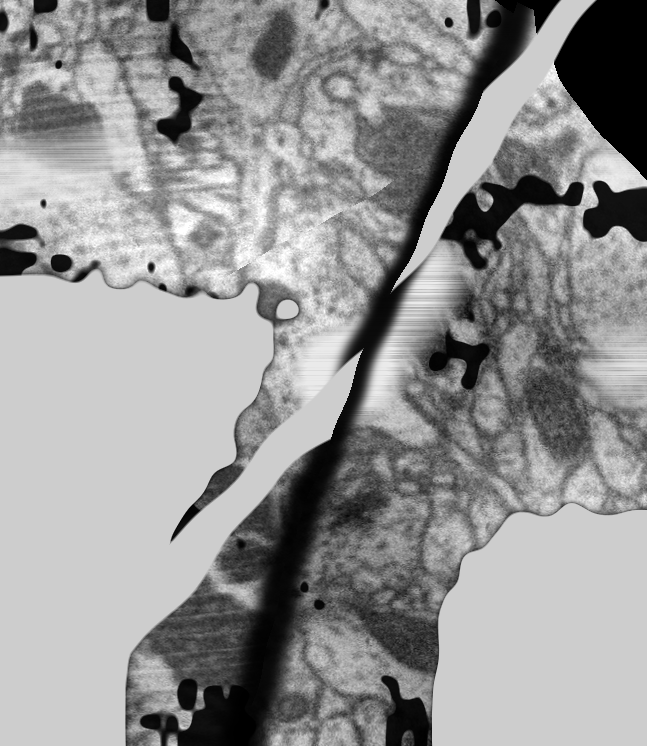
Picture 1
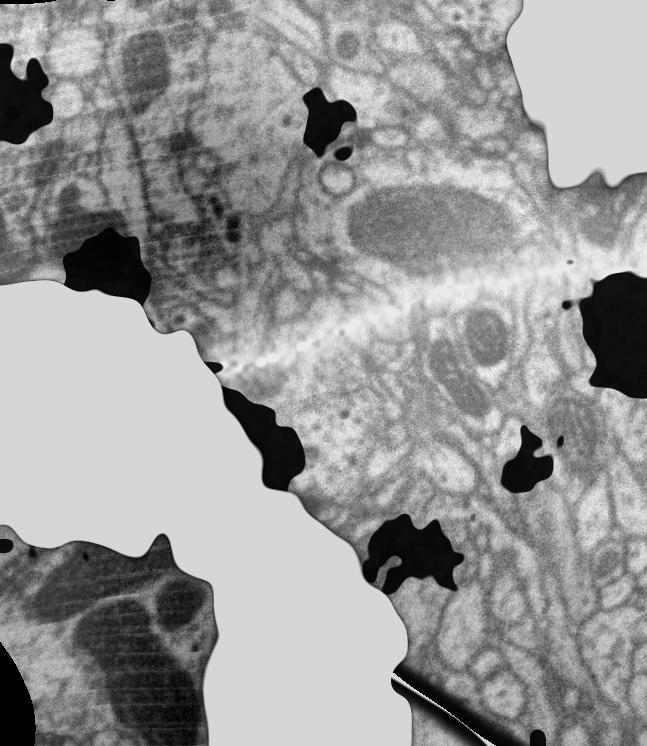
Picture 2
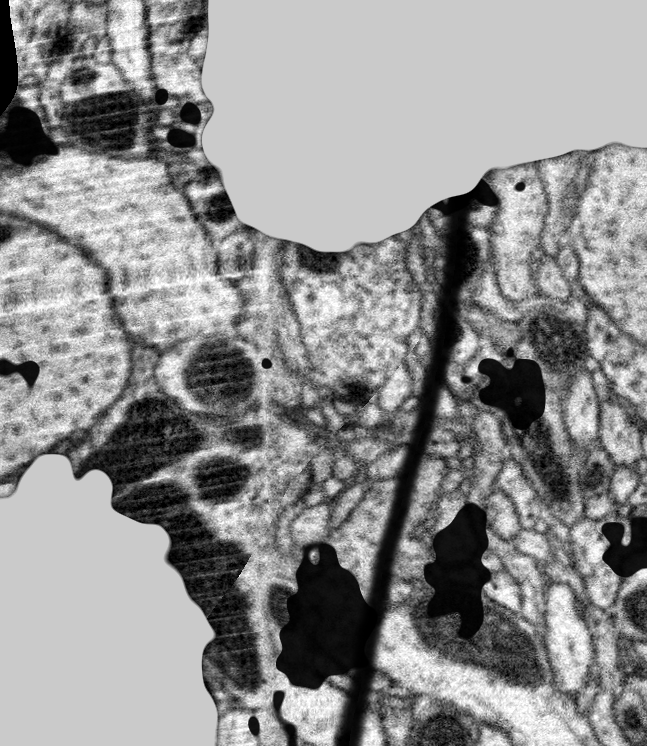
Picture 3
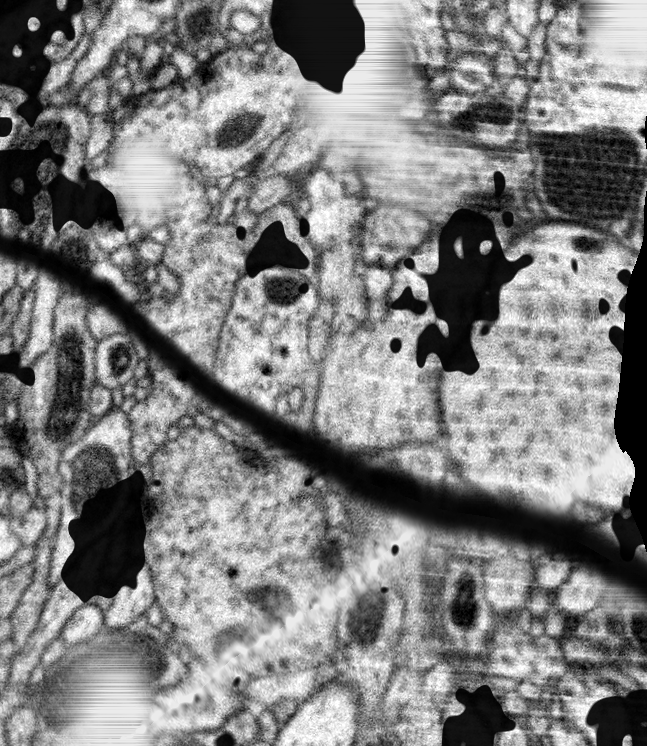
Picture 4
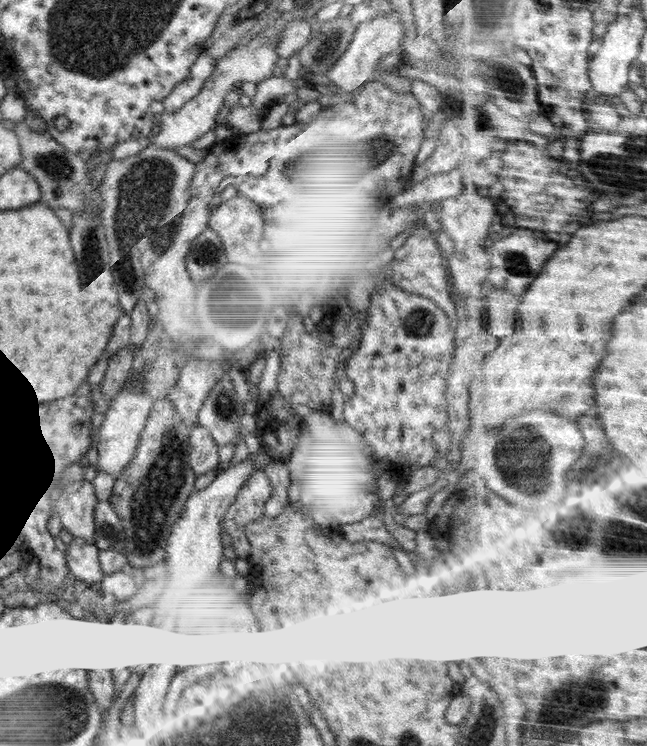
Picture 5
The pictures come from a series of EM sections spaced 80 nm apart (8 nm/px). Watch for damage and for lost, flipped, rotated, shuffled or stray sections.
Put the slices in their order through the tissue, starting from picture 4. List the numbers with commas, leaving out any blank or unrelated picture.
4, 5, 3, 2, 1

